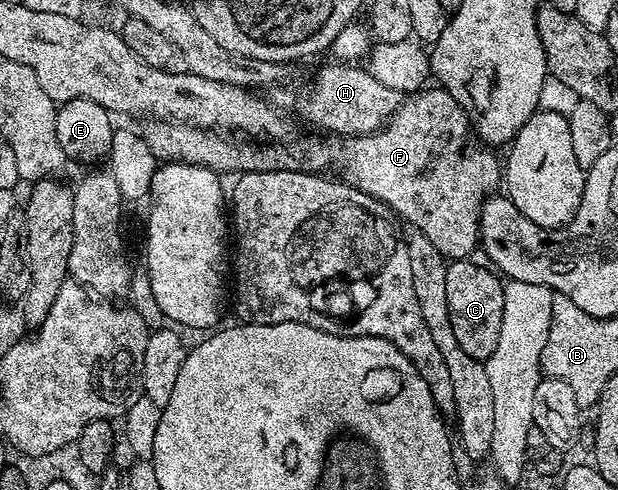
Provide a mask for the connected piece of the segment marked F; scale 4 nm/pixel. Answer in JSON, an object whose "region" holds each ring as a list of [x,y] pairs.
{"region":[[[424,87],[418,93],[404,96],[382,129],[360,137],[331,135],[326,138],[328,141],[322,141],[319,137],[307,137],[292,149],[287,145],[263,145],[260,149],[247,145],[242,149],[215,131],[192,127],[186,123],[151,119],[143,129],[143,141],[153,156],[160,157],[160,162],[205,165],[216,171],[235,169],[234,171],[260,173],[274,169],[300,169],[302,173],[322,174],[331,165],[330,172],[338,180],[358,189],[360,193],[374,197],[376,202],[383,204],[384,201],[397,216],[404,217],[412,225],[415,233],[425,235],[425,239],[429,239],[429,243],[433,243],[435,250],[442,253],[444,258],[463,259],[474,254],[471,252],[480,244],[479,210],[484,200],[498,190],[495,188],[500,188],[501,161],[491,154],[494,152],[490,148],[474,149],[467,142],[469,122],[461,103],[457,103],[457,99],[453,99],[453,95],[449,95],[442,87],[431,88]]]}

